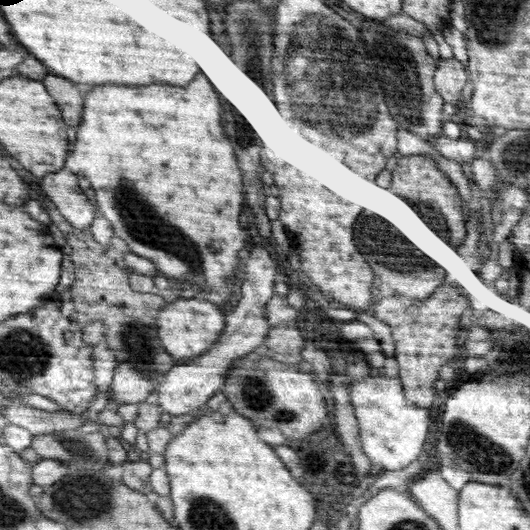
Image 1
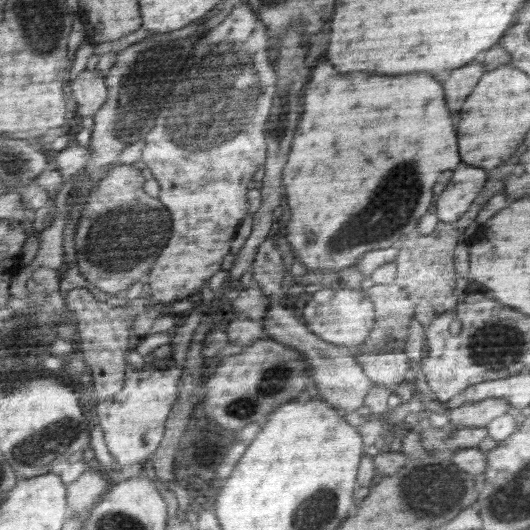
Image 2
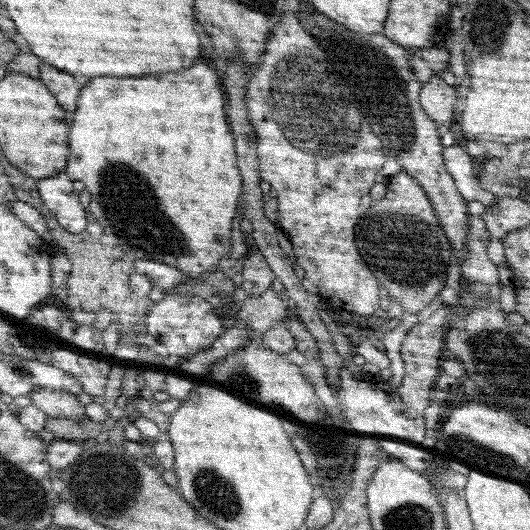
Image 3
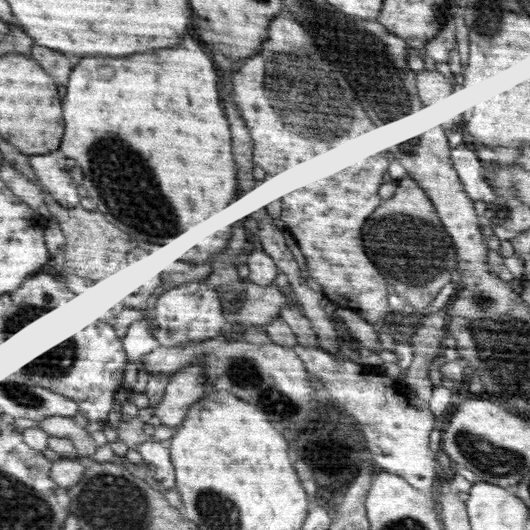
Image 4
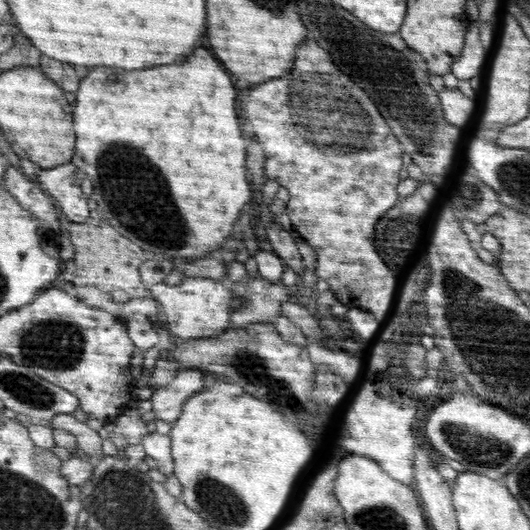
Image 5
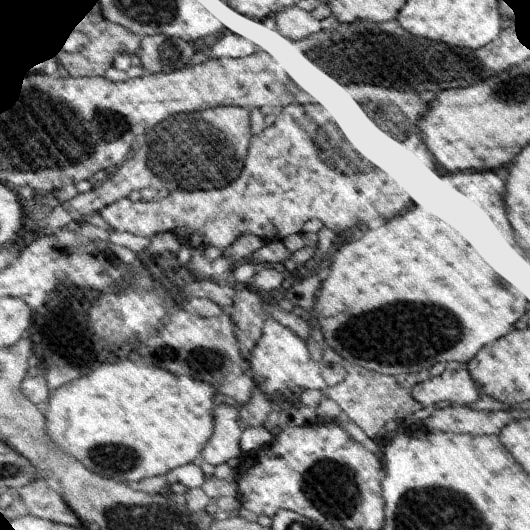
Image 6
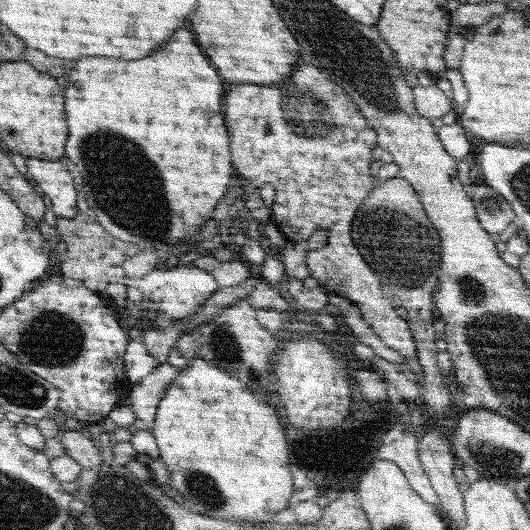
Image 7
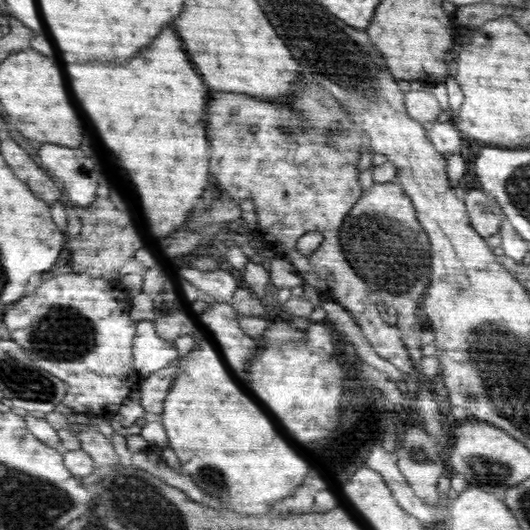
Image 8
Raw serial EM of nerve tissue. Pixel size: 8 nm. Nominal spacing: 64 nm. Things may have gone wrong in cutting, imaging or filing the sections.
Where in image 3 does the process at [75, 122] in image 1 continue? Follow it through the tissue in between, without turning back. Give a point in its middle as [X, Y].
[66, 86]

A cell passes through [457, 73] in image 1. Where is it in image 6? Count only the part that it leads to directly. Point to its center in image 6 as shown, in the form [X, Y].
[294, 22]

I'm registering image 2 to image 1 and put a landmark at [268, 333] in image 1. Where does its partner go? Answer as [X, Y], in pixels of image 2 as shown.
[255, 325]

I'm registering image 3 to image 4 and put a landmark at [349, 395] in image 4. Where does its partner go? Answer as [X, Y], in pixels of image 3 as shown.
[344, 402]

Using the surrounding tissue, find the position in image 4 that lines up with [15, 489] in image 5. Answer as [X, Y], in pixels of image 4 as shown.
[6, 492]

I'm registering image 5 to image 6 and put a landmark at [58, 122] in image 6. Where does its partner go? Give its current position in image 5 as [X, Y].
[494, 326]

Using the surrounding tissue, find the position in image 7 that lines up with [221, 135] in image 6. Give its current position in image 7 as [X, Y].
[396, 210]

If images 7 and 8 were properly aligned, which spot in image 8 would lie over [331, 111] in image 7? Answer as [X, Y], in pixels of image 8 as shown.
[322, 116]

